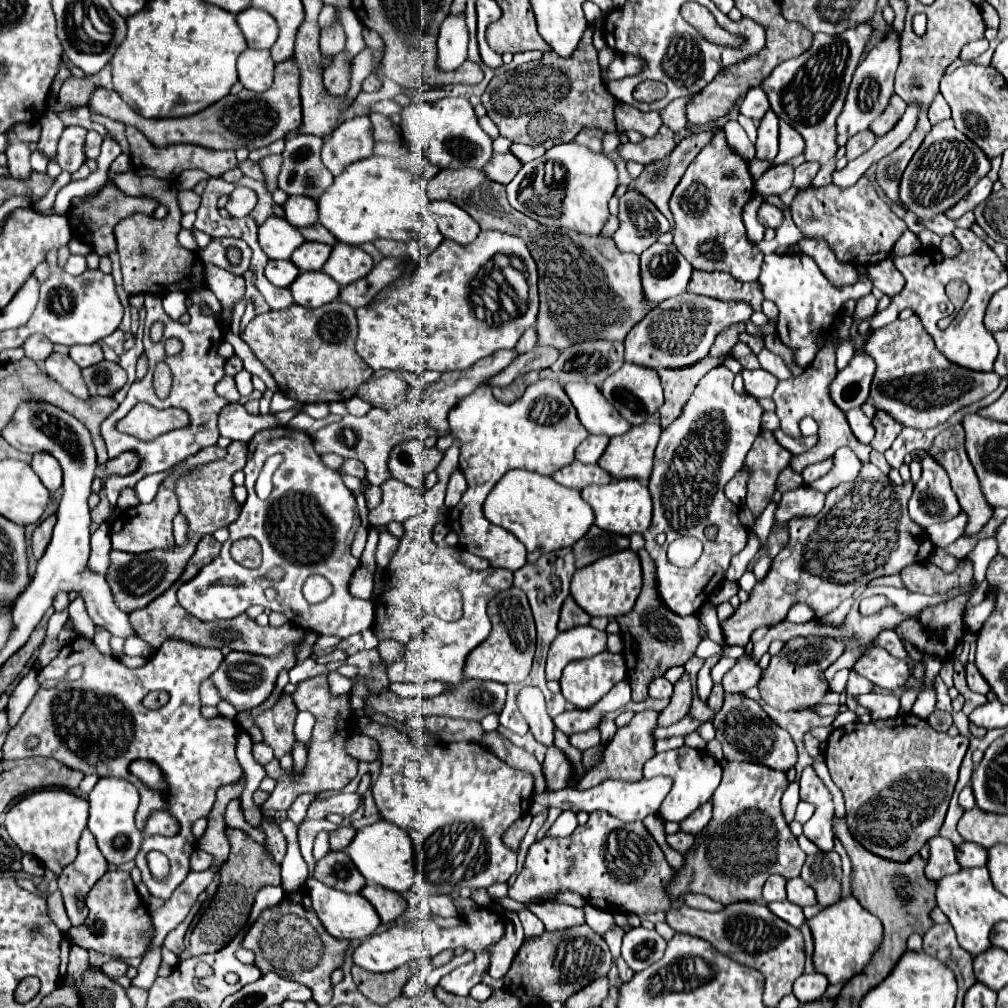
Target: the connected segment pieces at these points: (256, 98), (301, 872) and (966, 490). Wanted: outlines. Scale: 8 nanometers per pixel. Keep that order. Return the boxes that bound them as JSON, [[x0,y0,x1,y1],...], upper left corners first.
[[89,58,301,150],[279,820,307,894],[929,426,993,534]]

